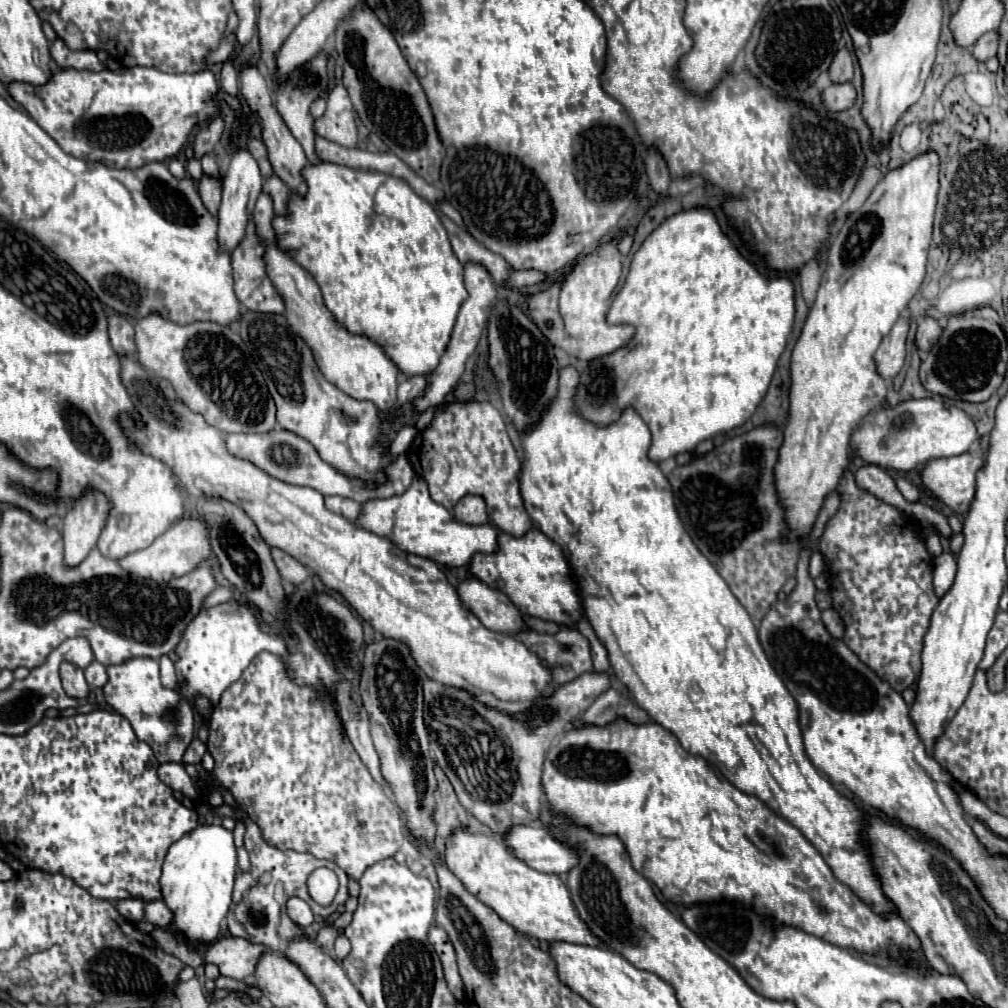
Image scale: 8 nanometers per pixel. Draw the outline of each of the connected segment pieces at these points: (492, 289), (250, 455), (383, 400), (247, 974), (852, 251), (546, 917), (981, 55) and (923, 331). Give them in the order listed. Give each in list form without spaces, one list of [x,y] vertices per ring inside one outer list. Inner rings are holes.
[[[475,262],[465,264],[465,288],[467,288],[467,292],[469,292],[469,298],[463,302],[463,306],[461,306],[461,310],[459,310],[459,316],[457,316],[457,322],[455,322],[455,328],[453,328],[453,334],[451,334],[451,342],[449,342],[449,346],[447,346],[447,352],[445,352],[445,356],[441,358],[439,366],[435,368],[435,372],[427,376],[429,384],[427,384],[425,396],[415,400],[415,408],[417,408],[419,412],[427,410],[429,406],[437,406],[439,402],[443,402],[445,394],[457,384],[457,380],[461,378],[461,374],[463,374],[463,370],[465,370],[467,358],[475,352],[475,348],[477,348],[477,344],[479,344],[479,338],[481,338],[485,320],[487,320],[487,312],[489,312],[489,308],[491,308],[491,302],[493,302],[495,296],[497,296],[497,284],[495,284],[495,280],[491,278],[491,274],[487,272],[485,266],[475,264]]]
[[[275,428],[271,432],[265,434],[227,434],[225,436],[225,446],[229,448],[229,452],[241,460],[249,460],[251,464],[255,464],[257,468],[261,468],[265,474],[287,482],[287,484],[297,484],[297,486],[309,486],[325,496],[335,494],[335,496],[345,496],[351,500],[357,500],[359,504],[371,500],[371,498],[389,498],[389,496],[401,495],[410,486],[415,472],[405,455],[396,457],[389,468],[385,468],[385,476],[389,476],[389,480],[385,480],[385,484],[377,484],[377,486],[359,486],[353,480],[349,480],[347,476],[339,474],[333,466],[329,466],[327,462],[321,460],[321,456],[317,454],[317,450],[301,436]]]
[[[261,192],[253,212],[255,232],[265,244],[263,260],[265,260],[267,276],[285,302],[285,318],[289,320],[289,326],[305,340],[305,344],[309,344],[317,360],[317,366],[331,384],[337,384],[337,388],[341,388],[345,394],[357,400],[371,400],[379,410],[393,406],[397,400],[397,378],[399,378],[397,366],[385,356],[381,346],[377,346],[365,336],[349,334],[343,326],[339,326],[333,320],[331,312],[323,304],[321,290],[313,280],[313,276],[277,246],[277,238],[271,226],[273,218],[275,218],[273,200],[269,194]]]
[[[229,936],[229,938],[221,938],[221,940],[205,946],[203,960],[217,964],[219,972],[223,976],[229,976],[235,980],[245,980],[245,978],[251,978],[251,970],[255,970],[259,956],[265,952],[287,958],[285,954],[269,950],[269,948],[267,951],[267,948],[261,944],[251,944],[249,940]]]
[[[927,150],[899,168],[889,170],[877,182],[865,204],[847,216],[837,236],[829,242],[823,280],[791,356],[789,422],[785,426],[785,440],[775,466],[775,486],[787,510],[787,524],[799,540],[809,534],[827,494],[839,484],[843,468],[847,468],[853,428],[857,428],[869,412],[879,410],[887,394],[887,380],[877,372],[873,356],[925,278],[937,192],[939,154],[935,150]]]
[[[457,828],[445,846],[445,864],[465,884],[465,888],[473,892],[473,896],[477,896],[485,906],[493,908],[497,916],[501,916],[501,920],[505,920],[517,932],[547,942],[563,940],[571,944],[603,946],[603,942],[593,936],[587,924],[579,918],[563,880],[555,874],[529,868],[495,836]]]
[[[993,30],[993,32],[987,32],[987,34],[983,34],[983,36],[975,42],[975,46],[973,46],[973,56],[975,56],[977,60],[985,62],[987,58],[991,58],[991,56],[997,54],[997,46],[999,46],[999,36],[997,36],[997,32],[995,32],[995,30]]]
[[[925,318],[919,326],[917,326],[917,336],[915,336],[915,344],[919,350],[929,350],[941,336],[941,326],[937,324],[937,320],[933,318]]]

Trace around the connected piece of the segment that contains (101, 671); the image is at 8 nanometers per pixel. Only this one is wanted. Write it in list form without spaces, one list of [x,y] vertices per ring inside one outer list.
[[[93,660],[93,662],[85,668],[85,678],[87,678],[89,686],[93,686],[93,688],[97,688],[97,686],[105,686],[105,682],[107,682],[105,666]]]

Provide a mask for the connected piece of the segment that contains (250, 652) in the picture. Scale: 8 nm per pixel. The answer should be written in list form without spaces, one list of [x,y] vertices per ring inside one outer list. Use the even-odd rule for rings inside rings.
[[[225,602],[201,610],[201,614],[189,624],[179,646],[175,648],[175,652],[179,654],[179,662],[175,662],[177,678],[179,682],[185,682],[181,686],[181,692],[189,700],[193,700],[195,694],[203,694],[211,698],[213,704],[217,704],[225,688],[229,688],[241,676],[241,672],[259,652],[267,650],[277,656],[289,654],[285,638],[281,634],[269,634],[265,630],[261,632],[259,618],[261,610],[257,606]]]

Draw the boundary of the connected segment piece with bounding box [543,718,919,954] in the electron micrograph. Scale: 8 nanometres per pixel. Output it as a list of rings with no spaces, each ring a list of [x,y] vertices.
[[[621,718],[621,720],[613,720],[613,724],[605,724],[605,728],[571,728],[571,730],[567,730],[561,736],[561,740],[557,740],[549,748],[549,752],[545,756],[543,792],[545,792],[545,800],[547,800],[547,806],[549,806],[553,816],[565,816],[565,818],[573,820],[573,824],[589,828],[593,834],[601,834],[601,836],[615,834],[615,836],[619,836],[621,842],[625,844],[625,850],[627,850],[627,854],[631,858],[633,868],[639,874],[643,874],[645,878],[649,878],[663,892],[665,898],[669,898],[671,902],[675,902],[679,906],[691,906],[691,904],[697,904],[697,902],[713,902],[713,900],[729,898],[729,900],[743,902],[745,906],[753,908],[761,916],[775,918],[775,926],[787,924],[787,926],[799,928],[799,930],[803,930],[807,934],[813,934],[813,936],[817,936],[821,940],[827,940],[827,942],[831,942],[835,946],[841,946],[841,948],[851,948],[851,950],[867,952],[867,954],[889,950],[891,944],[897,946],[899,950],[907,950],[907,952],[913,952],[913,950],[919,948],[919,938],[909,928],[909,924],[903,922],[901,916],[897,916],[897,914],[877,916],[875,912],[871,912],[871,908],[865,902],[861,902],[853,894],[853,890],[849,886],[841,884],[833,876],[831,868],[825,864],[825,860],[821,858],[817,848],[813,848],[813,844],[809,844],[809,840],[805,840],[805,836],[797,828],[793,828],[793,824],[789,824],[787,820],[783,820],[781,816],[777,816],[775,812],[765,808],[765,804],[761,804],[761,800],[757,800],[755,796],[749,796],[749,794],[733,788],[733,784],[729,784],[729,780],[725,780],[717,772],[717,768],[713,768],[707,760],[701,760],[701,756],[693,756],[693,754],[685,752],[685,748],[681,748],[681,744],[673,736],[673,732],[661,728],[661,724],[657,724],[653,720],[649,720],[649,724],[629,724],[629,720]]]

